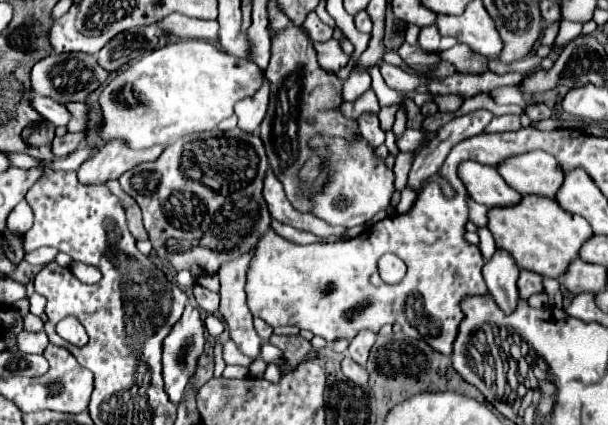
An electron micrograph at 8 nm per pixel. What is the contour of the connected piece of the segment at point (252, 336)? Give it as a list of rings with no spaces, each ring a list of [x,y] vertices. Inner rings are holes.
[[[254,250],[220,266],[220,270],[218,270],[220,298],[222,298],[220,314],[226,322],[226,326],[230,330],[230,338],[236,342],[238,350],[250,358],[258,358],[262,340],[258,338],[258,334],[252,326],[252,312],[246,306],[246,294],[244,294],[246,272],[248,272],[248,262],[252,260],[252,254],[254,254]]]

